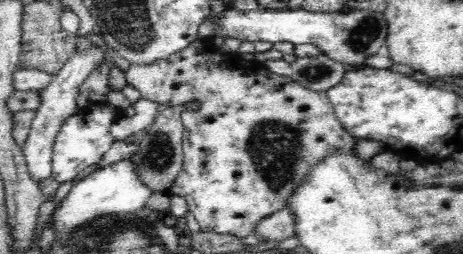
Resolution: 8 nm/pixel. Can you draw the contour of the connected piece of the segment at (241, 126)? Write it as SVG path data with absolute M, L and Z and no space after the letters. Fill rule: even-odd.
M195 39L184 50L174 52L165 59L155 59L151 63L132 62L129 70L125 73L126 82L128 85L136 88L142 94L142 98L157 102L158 105L173 106L173 104L187 104L191 100L199 100L201 102L201 106L197 110L185 110L181 114L183 116L182 151L184 158L182 160L181 172L179 172L177 178L170 186L169 191L172 192L172 195L183 196L185 198L188 204L188 210L193 212L193 216L195 216L200 225L200 230L243 238L252 234L252 230L260 220L289 206L291 198L295 196L295 190L307 180L307 176L311 170L325 162L327 156L336 155L337 153L355 155L355 139L352 134L345 132L341 128L341 125L338 124L337 117L334 116L333 103L329 100L326 92L318 93L315 90L306 89L305 86L291 81L291 78L273 74L260 60L243 60L239 54L235 58L231 58L231 56L219 56L219 53L215 46L213 46L211 39Z

